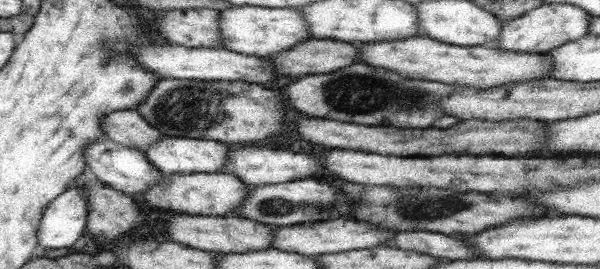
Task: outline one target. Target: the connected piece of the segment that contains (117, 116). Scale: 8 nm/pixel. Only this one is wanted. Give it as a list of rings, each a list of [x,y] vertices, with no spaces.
[[[135,109],[114,111],[106,115],[102,118],[101,128],[105,138],[142,152],[161,136]]]

